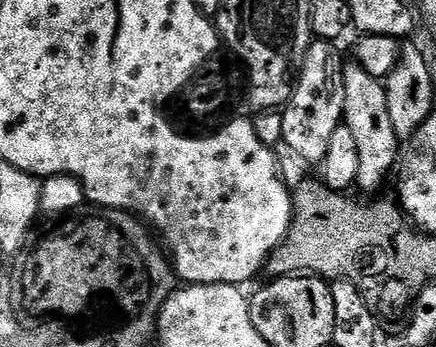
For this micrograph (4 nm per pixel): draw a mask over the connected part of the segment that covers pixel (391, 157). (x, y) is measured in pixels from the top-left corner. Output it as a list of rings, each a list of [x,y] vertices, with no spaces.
[[[348,62],[344,65],[344,119],[343,127],[354,134],[356,143],[356,182],[364,194],[376,194],[388,175],[393,175],[402,156],[402,141],[390,122],[390,106],[386,102],[384,84],[375,80],[361,64]]]

